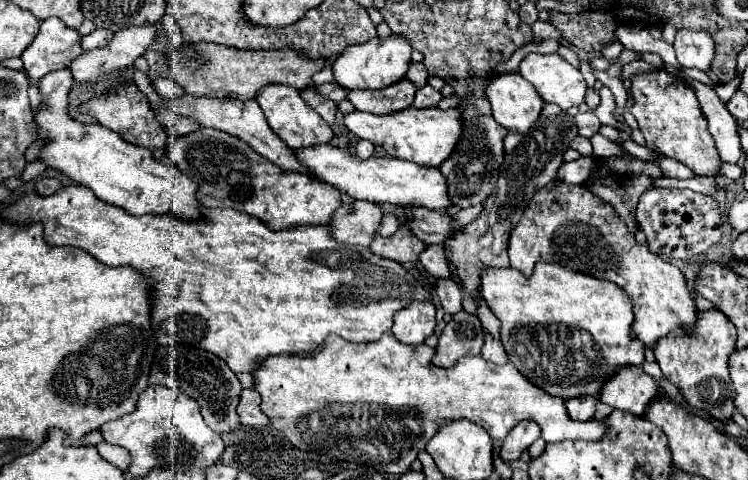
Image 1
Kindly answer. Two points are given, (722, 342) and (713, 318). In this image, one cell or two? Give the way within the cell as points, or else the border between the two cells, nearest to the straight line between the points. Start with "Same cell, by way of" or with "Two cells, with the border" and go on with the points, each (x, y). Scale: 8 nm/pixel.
Same cell, by way of (716, 330)

